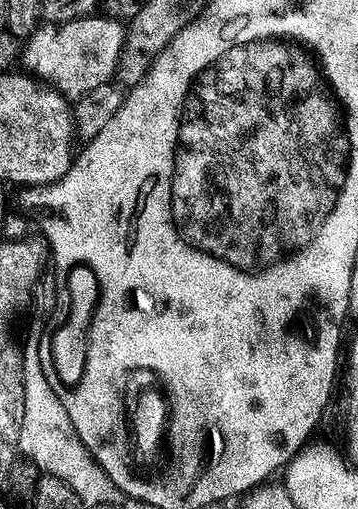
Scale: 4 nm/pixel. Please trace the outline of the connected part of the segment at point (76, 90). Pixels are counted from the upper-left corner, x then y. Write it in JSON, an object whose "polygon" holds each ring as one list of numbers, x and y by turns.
{"polygon":[[85,16,68,22,40,24,28,35,24,46,24,66,36,82,51,88,61,97,79,100,94,88,113,81,112,73,120,62,120,49,126,46,126,26,112,16]]}

